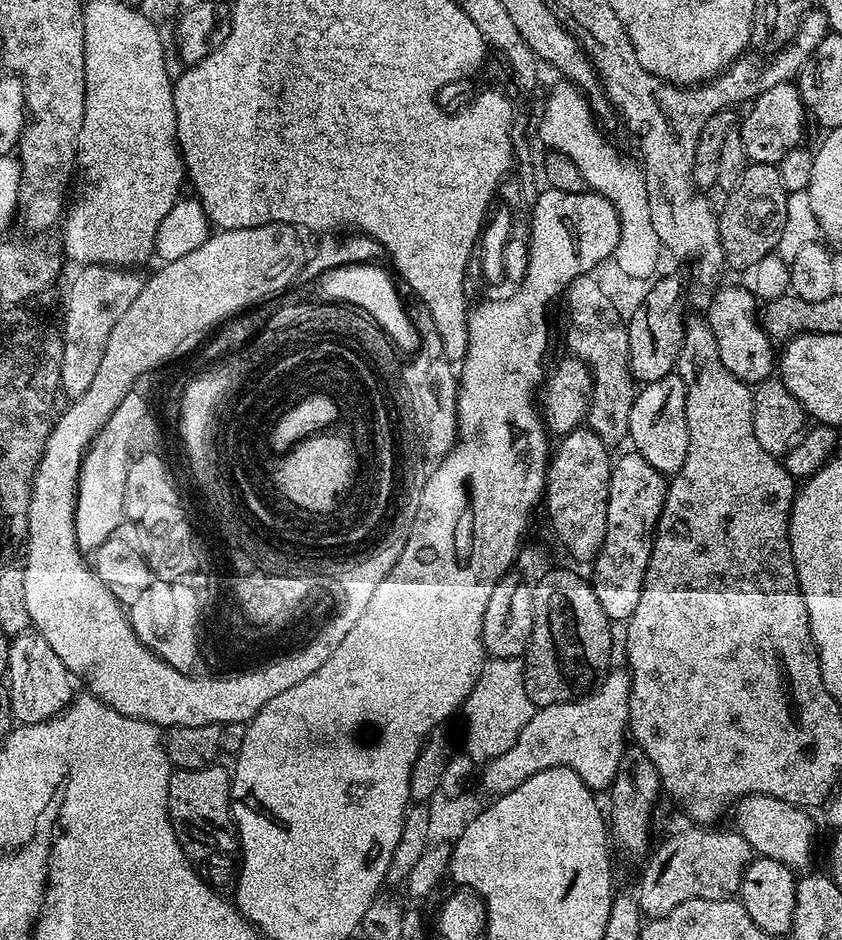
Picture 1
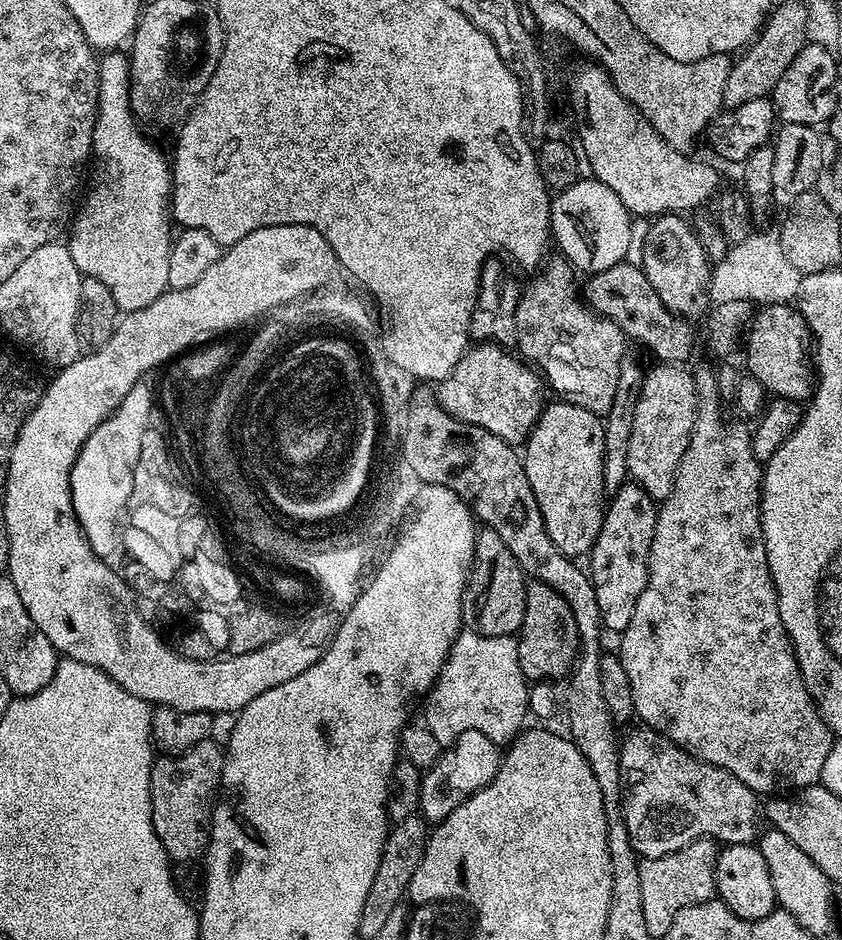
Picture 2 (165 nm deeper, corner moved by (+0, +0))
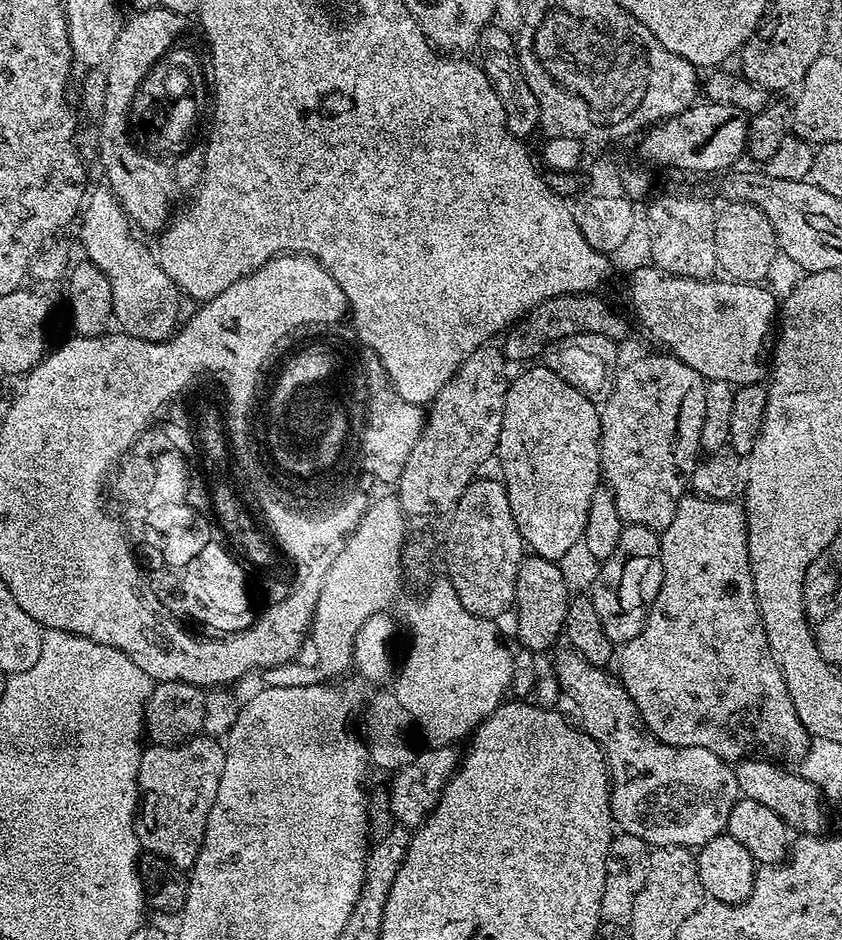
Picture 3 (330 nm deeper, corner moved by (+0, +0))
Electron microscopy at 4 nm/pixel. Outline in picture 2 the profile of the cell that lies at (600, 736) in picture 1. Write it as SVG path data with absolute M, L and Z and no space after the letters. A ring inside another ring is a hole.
M466 730L441 751L439 761L420 778L419 815L429 822L445 820L467 798L482 790L498 774L502 752L482 730Z

